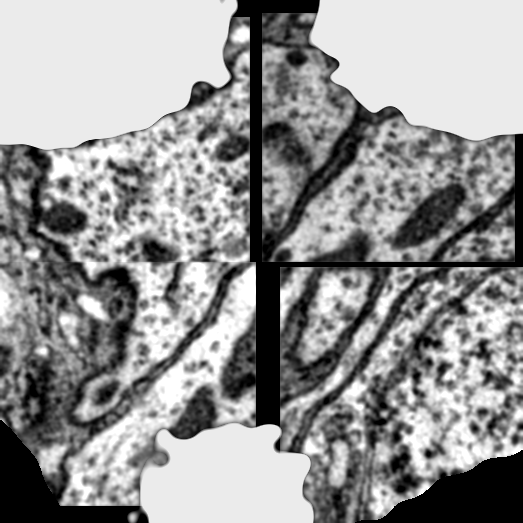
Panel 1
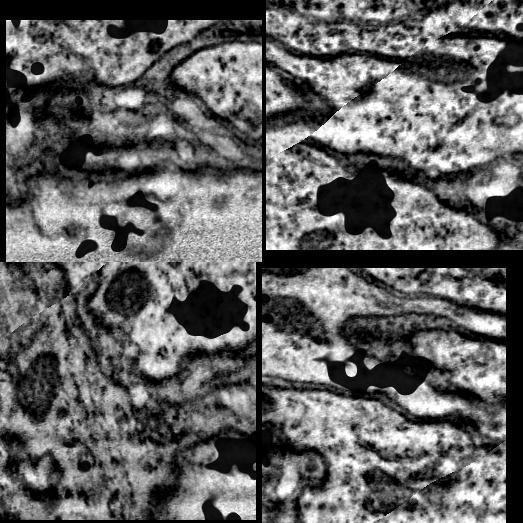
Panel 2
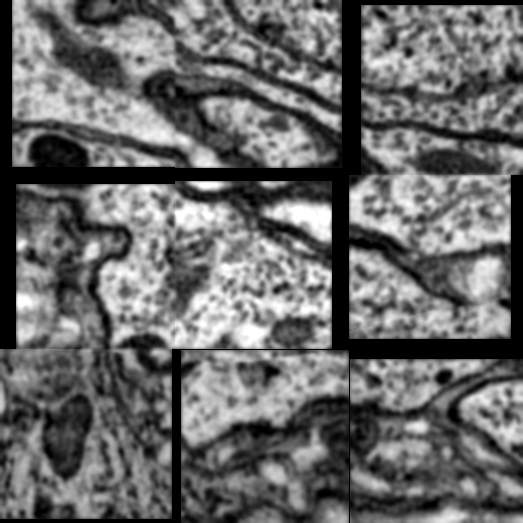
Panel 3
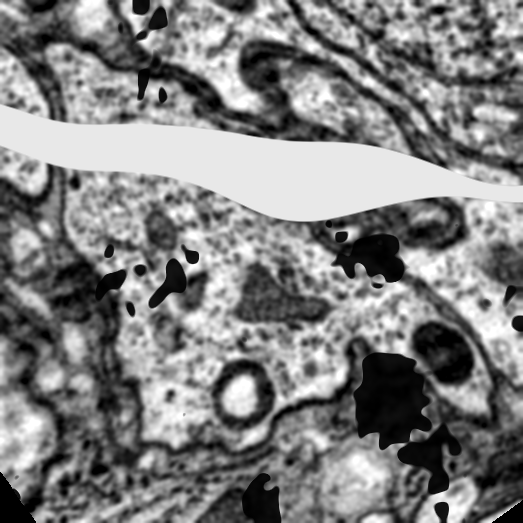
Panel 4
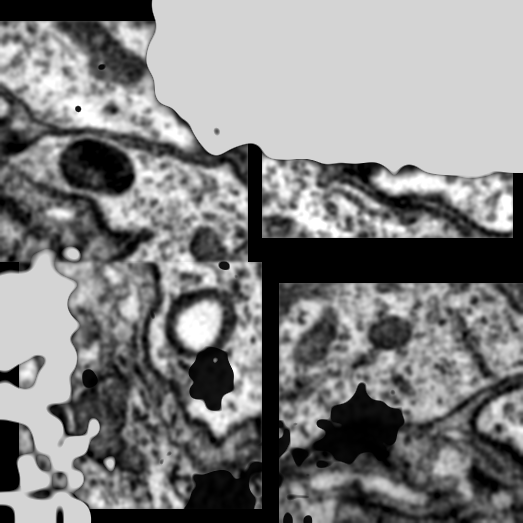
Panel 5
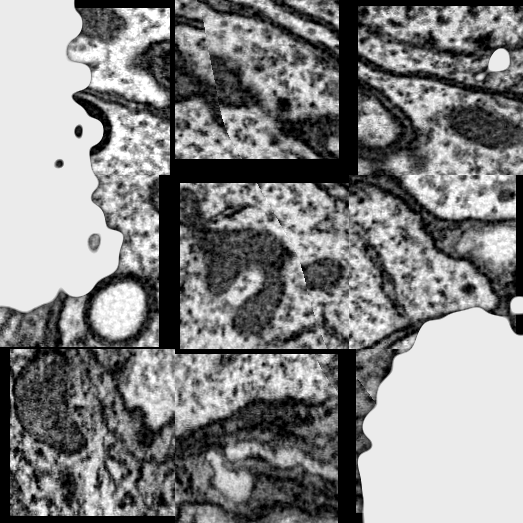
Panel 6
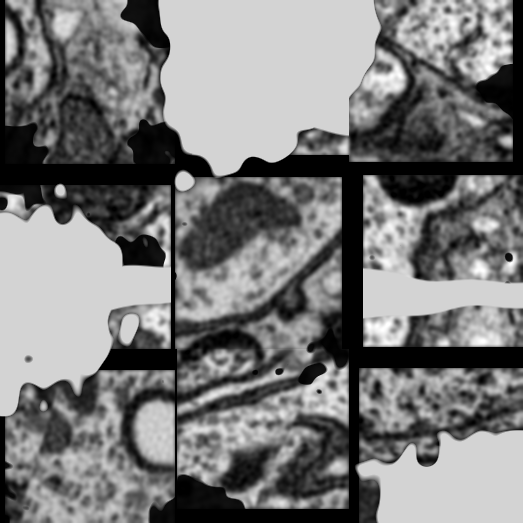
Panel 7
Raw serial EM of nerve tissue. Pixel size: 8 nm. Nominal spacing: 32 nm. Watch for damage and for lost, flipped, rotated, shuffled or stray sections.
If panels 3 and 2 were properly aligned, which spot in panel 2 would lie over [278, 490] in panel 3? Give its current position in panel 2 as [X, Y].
[242, 421]

